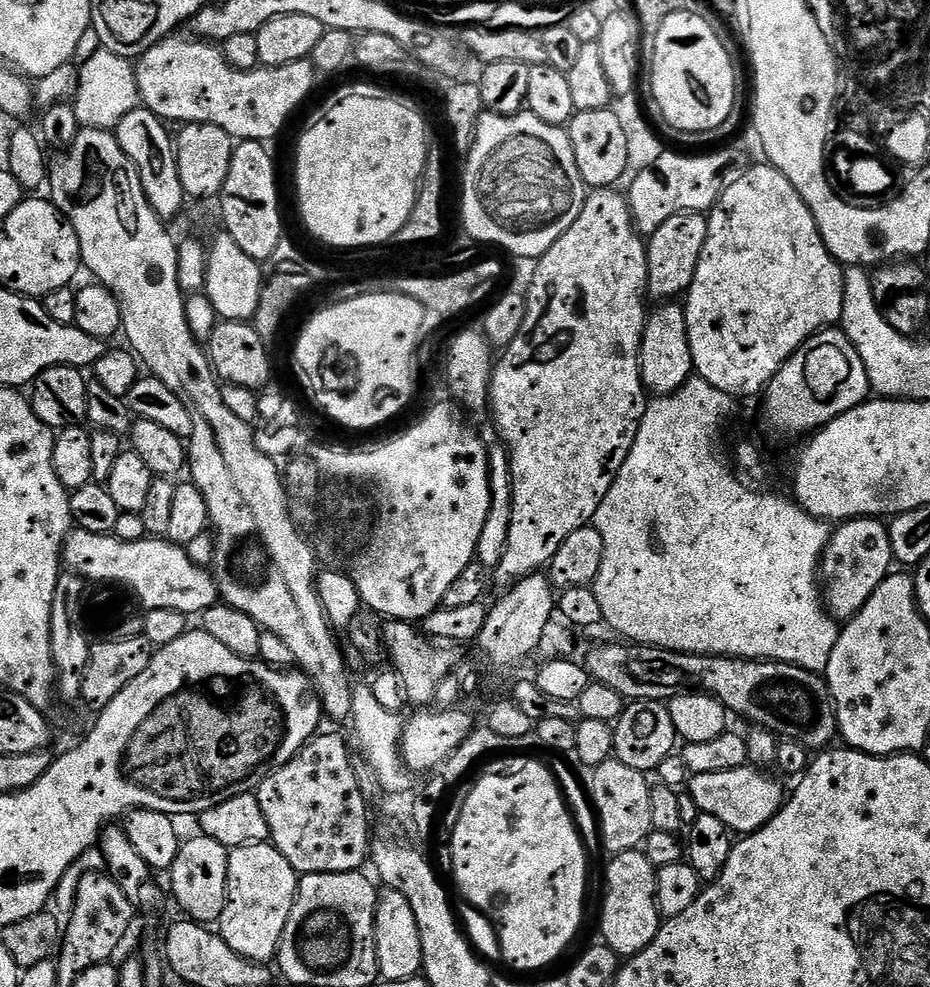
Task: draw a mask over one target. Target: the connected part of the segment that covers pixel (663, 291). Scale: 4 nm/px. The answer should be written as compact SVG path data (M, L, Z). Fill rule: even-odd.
M683 212L658 226L655 234L647 237L648 249L648 291L647 295L656 299L656 302L672 302L683 297L689 286L694 282L694 270L698 270L698 262L702 254L702 246L706 246L708 233L708 216L698 212Z

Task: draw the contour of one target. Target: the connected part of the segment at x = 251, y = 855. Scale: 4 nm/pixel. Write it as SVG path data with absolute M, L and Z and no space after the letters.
M247 844L228 853L228 897L218 921L221 938L247 960L268 962L280 950L282 930L294 906L298 873L282 858L275 844Z

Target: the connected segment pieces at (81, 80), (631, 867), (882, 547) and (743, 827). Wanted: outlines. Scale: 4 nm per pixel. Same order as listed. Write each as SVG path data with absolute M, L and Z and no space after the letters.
M100 46L97 49L85 58L80 73L75 77L78 90L71 105L80 128L114 130L130 110L141 107L136 65L129 57L114 54L109 48Z
M643 851L618 852L608 864L608 889L604 892L604 909L600 912L600 932L603 943L609 944L617 956L627 958L637 956L658 934L662 917L656 909L656 867L645 858Z
M880 518L846 520L831 533L820 558L818 583L822 589L824 607L837 622L847 622L866 606L870 594L889 575L894 564L888 527Z
M745 766L734 770L722 770L718 774L698 774L692 776L686 785L686 793L692 799L692 804L696 807L697 813L705 812L714 814L728 827L729 833L747 834L757 832L759 828L766 827L769 822L776 817L778 810L786 803L786 788L779 784L772 776L767 776L767 771L761 770L756 766Z

